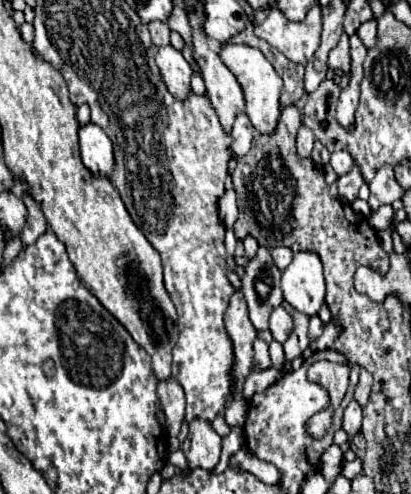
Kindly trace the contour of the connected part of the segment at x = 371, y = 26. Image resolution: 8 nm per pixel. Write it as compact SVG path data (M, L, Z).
M369 19L365 23L361 23L361 27L357 29L357 35L359 39L363 41L363 45L369 49L375 45L375 37L377 37L377 21L375 19Z

